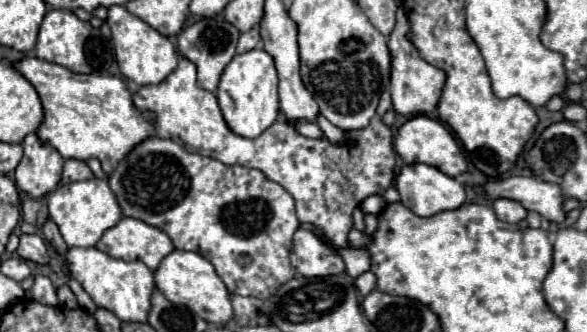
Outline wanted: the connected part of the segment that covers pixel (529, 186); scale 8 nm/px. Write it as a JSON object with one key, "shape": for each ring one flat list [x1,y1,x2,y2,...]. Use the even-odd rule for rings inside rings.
{"shape":[[509,176,503,180,489,180,483,184,483,192,491,198,509,198,527,210,535,210,551,222,563,222,563,196,557,184,537,180,535,176]]}

